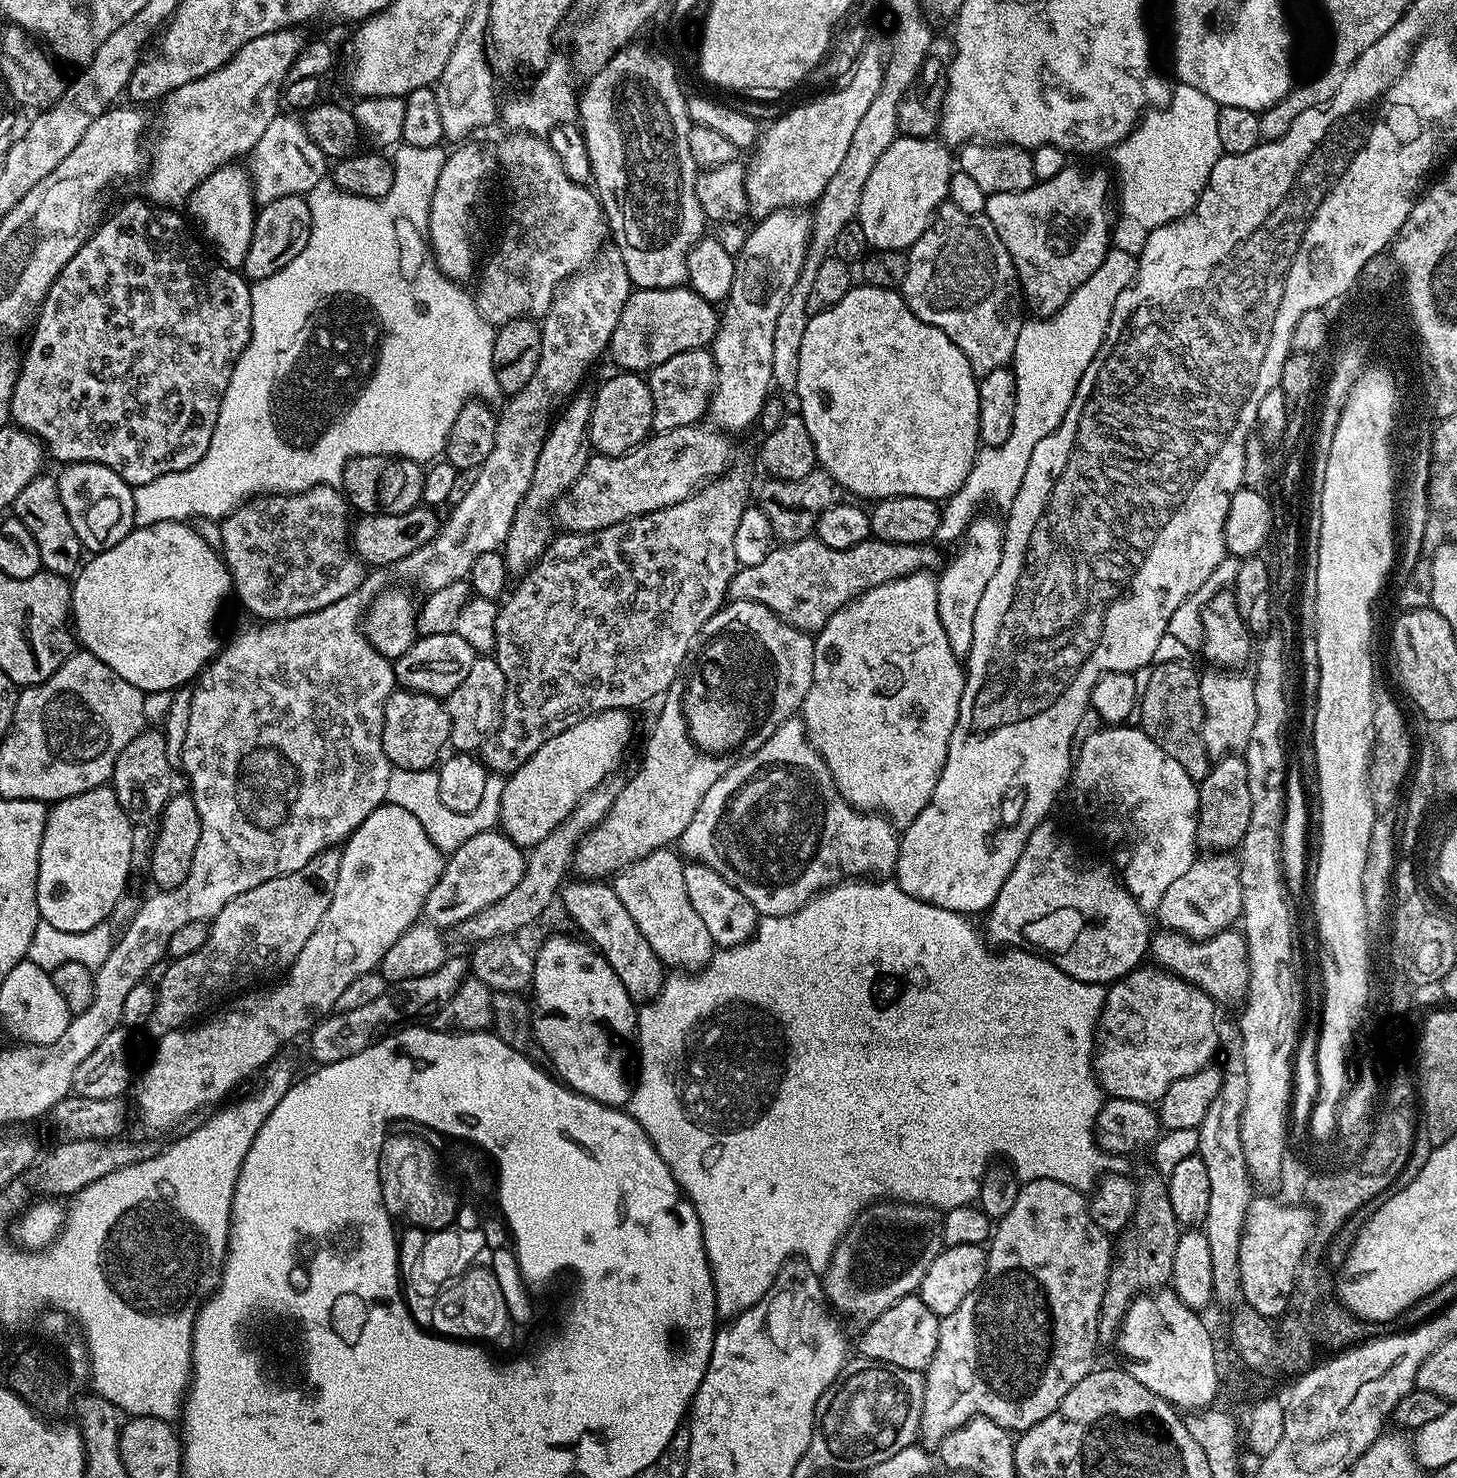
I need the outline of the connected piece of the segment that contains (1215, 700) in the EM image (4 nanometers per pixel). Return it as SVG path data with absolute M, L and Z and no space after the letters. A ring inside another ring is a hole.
M1208 670L1200 677L1200 693L1204 707L1204 725L1202 738L1209 757L1219 758L1236 754L1250 738L1250 730L1254 730L1254 686L1255 679L1251 675L1243 676L1240 670Z

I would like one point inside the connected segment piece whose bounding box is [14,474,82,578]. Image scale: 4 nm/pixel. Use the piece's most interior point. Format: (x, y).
(39, 506)

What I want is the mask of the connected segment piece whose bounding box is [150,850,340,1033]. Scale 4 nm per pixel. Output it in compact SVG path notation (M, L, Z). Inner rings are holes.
M339 851L320 852L313 860L306 862L302 870L270 878L270 882L262 882L262 886L254 886L254 890L246 890L246 894L238 894L238 898L226 902L219 914L212 917L204 945L194 950L194 954L186 954L186 958L172 960L160 984L155 985L156 1005L150 1017L151 1023L156 1023L161 1033L183 1029L189 1022L197 1019L195 1016L199 1012L206 1011L235 982L236 976L252 976L255 972L283 973L291 968L298 954L302 954L306 942L310 942L310 934L318 930L322 914L330 910L330 898L339 869Z

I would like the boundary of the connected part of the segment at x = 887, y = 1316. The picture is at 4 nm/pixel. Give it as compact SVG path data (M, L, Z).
M919 1295L904 1296L869 1323L872 1325L860 1340L859 1355L869 1362L902 1366L902 1370L923 1373L938 1346L940 1322L941 1317L933 1314Z

